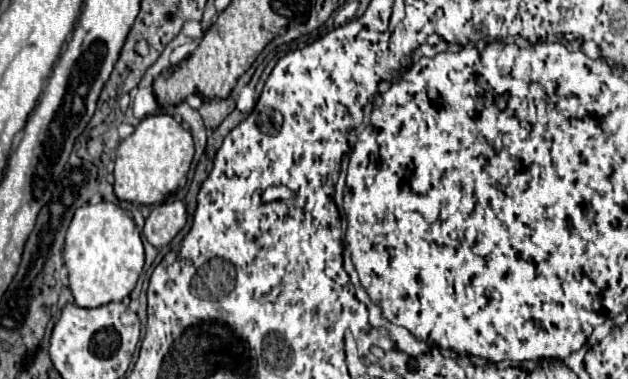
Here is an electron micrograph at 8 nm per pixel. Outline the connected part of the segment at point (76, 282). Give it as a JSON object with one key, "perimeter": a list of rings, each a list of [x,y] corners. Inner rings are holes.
{"perimeter":[[[114,203],[82,205],[68,227],[64,243],[68,287],[80,307],[100,307],[132,293],[144,267],[144,245],[134,219]]]}

